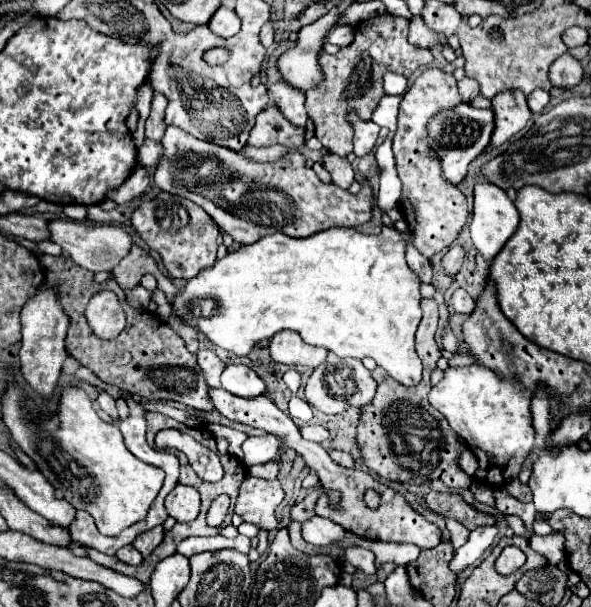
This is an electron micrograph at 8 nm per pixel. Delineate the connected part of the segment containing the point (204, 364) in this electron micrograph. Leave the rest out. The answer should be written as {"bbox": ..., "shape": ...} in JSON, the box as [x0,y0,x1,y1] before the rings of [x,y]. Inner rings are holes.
{"bbox":[198,349,226,389],"shape":[[[210,349],[198,351],[198,365],[200,365],[200,369],[202,369],[204,377],[206,377],[208,387],[212,387],[212,389],[222,387],[220,385],[220,375],[222,375],[226,363],[214,351],[210,351]]]}

